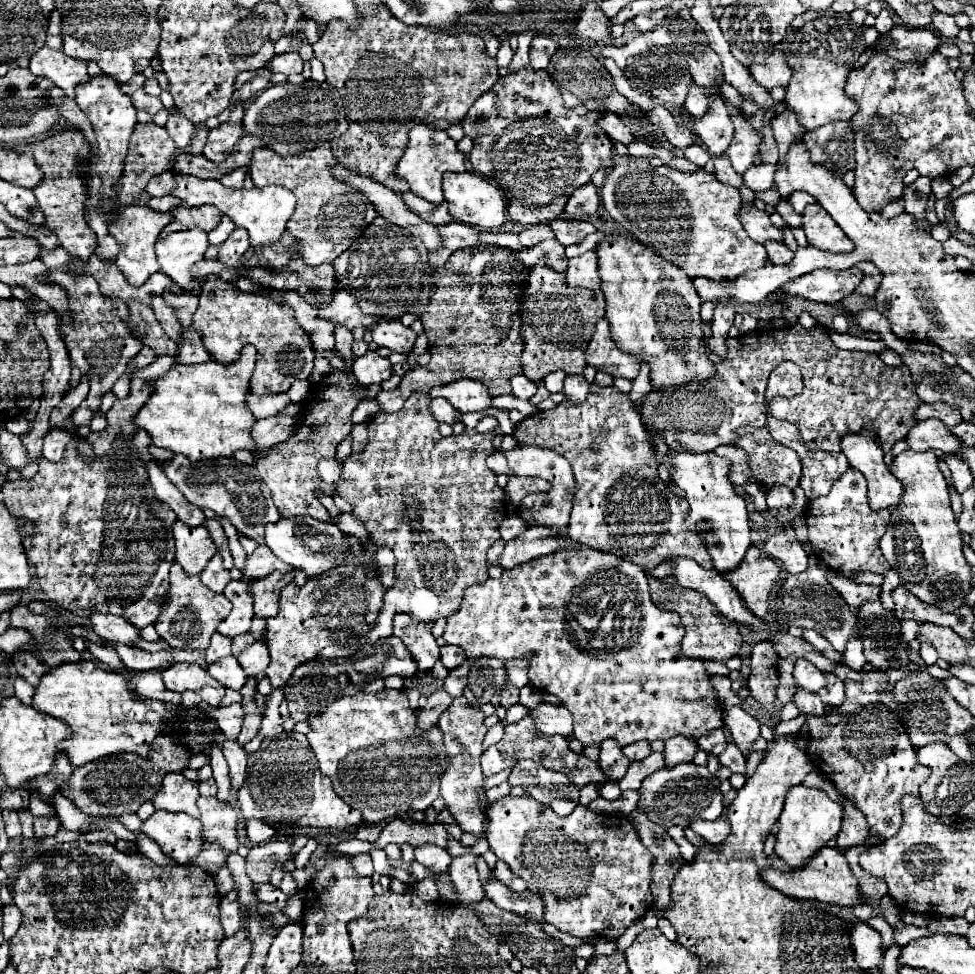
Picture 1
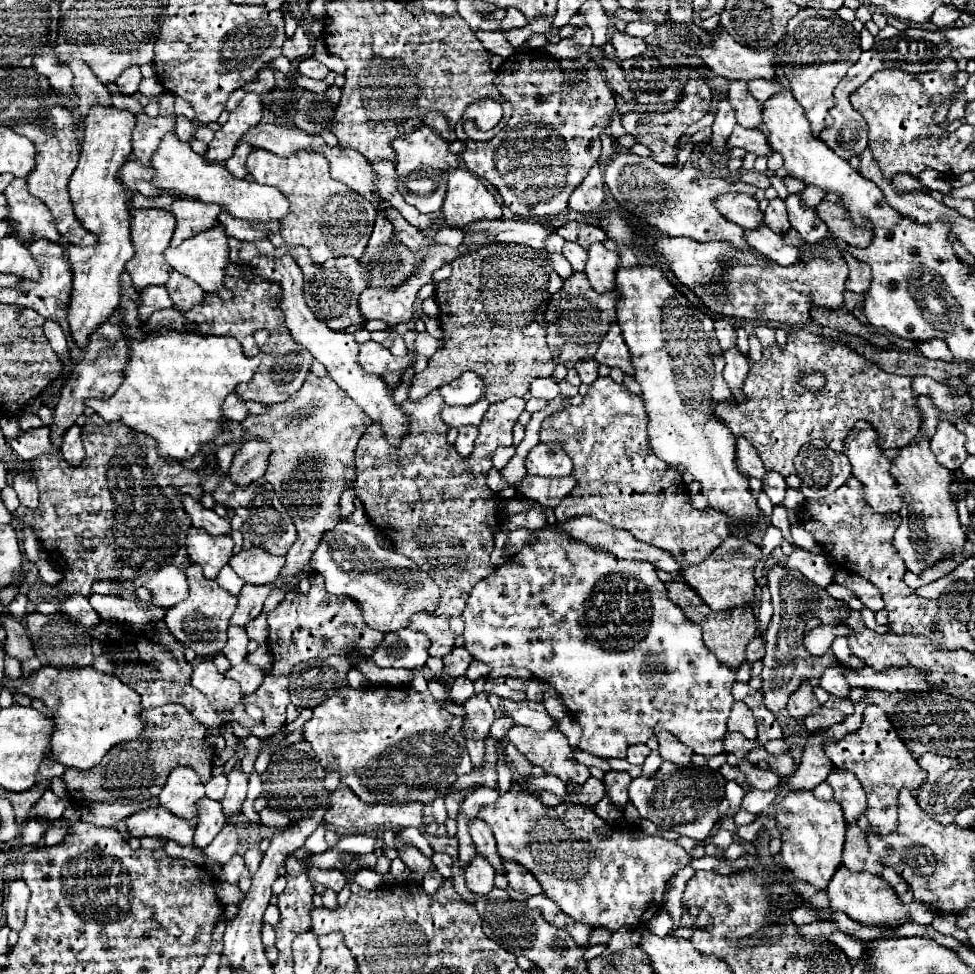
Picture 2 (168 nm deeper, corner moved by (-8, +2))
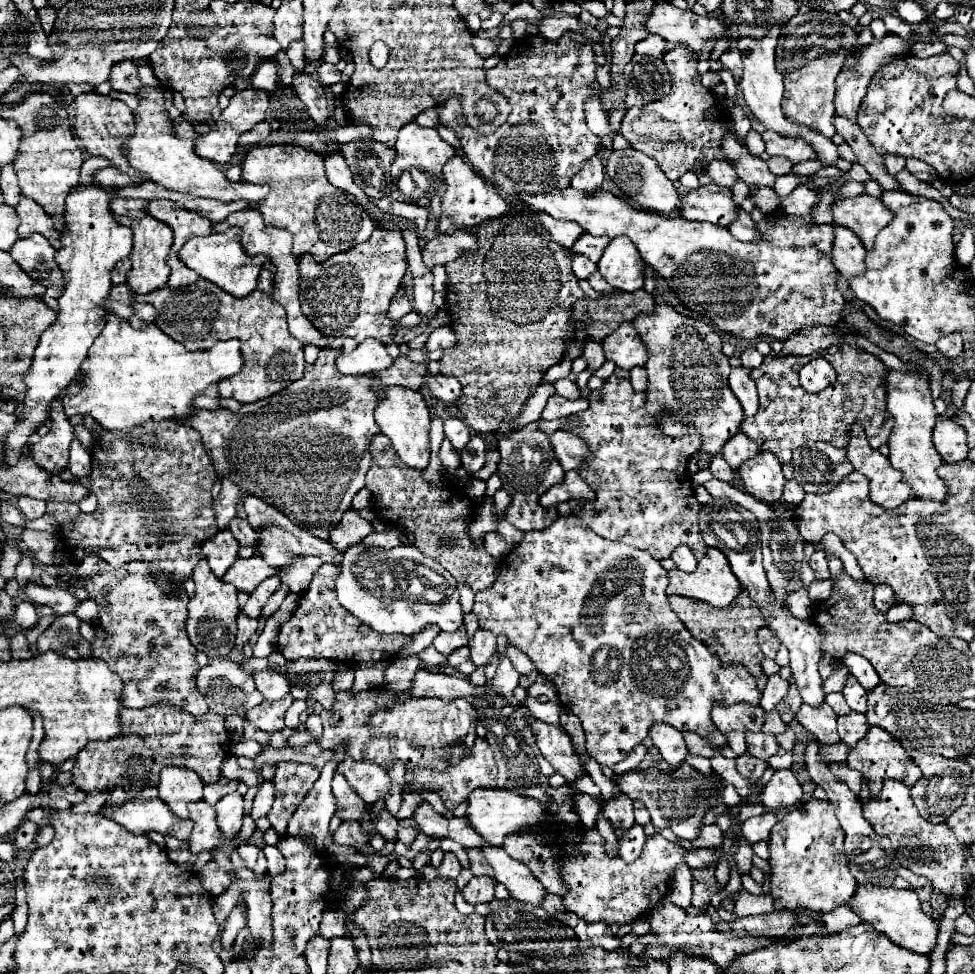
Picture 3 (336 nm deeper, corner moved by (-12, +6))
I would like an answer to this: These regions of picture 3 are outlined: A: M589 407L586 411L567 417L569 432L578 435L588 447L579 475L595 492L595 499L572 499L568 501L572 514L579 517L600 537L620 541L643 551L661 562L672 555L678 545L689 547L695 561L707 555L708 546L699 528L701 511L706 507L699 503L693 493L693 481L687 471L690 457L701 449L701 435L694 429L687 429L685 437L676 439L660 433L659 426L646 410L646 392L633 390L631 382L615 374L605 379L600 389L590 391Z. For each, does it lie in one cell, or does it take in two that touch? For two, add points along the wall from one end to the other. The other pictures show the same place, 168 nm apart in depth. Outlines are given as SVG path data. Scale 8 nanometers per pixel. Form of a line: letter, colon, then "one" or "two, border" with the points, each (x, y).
A: one

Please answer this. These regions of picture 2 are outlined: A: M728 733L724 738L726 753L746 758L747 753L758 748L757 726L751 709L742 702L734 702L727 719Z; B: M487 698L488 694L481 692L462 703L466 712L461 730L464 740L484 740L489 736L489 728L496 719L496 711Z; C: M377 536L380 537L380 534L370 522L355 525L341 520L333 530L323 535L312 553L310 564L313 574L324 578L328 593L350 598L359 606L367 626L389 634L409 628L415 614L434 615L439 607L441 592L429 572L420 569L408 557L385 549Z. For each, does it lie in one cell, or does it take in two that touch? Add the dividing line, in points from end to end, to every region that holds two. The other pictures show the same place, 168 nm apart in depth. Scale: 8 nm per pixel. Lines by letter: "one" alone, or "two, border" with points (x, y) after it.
A: two, border (728, 732), (738, 731), (748, 738), (755, 740)
B: one
C: one

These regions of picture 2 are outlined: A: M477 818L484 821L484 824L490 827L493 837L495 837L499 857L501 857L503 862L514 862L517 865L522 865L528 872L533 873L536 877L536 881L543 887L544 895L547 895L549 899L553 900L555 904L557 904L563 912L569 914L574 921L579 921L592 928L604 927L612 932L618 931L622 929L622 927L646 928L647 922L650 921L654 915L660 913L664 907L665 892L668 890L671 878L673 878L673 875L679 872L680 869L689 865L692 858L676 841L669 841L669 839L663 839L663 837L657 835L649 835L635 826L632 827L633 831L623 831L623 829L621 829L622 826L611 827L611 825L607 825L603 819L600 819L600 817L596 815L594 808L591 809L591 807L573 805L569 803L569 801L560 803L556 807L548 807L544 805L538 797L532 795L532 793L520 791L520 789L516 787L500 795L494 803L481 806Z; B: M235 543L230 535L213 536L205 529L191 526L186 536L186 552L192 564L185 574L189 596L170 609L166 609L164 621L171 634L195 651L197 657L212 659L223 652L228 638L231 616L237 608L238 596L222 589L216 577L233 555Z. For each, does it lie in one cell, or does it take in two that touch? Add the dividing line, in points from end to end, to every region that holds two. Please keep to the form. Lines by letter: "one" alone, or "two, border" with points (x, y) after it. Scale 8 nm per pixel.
A: one
B: two, border (192, 564), (196, 563), (207, 578), (215, 580)

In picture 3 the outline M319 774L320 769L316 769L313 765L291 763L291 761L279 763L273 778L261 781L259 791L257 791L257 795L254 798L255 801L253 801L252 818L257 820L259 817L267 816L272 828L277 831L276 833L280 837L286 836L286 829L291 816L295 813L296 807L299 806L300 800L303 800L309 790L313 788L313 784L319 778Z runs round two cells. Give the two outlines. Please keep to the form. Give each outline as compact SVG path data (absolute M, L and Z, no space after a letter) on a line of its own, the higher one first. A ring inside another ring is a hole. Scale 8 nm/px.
M289 761L277 765L272 778L275 787L275 802L266 816L280 837L286 836L291 816L299 806L300 800L303 800L313 788L319 774L320 769L309 764Z
M263 779L259 786L259 791L255 795L255 801L253 801L253 810L251 811L252 818L254 820L259 819L259 817L266 816L273 802L275 802L275 787L272 779Z

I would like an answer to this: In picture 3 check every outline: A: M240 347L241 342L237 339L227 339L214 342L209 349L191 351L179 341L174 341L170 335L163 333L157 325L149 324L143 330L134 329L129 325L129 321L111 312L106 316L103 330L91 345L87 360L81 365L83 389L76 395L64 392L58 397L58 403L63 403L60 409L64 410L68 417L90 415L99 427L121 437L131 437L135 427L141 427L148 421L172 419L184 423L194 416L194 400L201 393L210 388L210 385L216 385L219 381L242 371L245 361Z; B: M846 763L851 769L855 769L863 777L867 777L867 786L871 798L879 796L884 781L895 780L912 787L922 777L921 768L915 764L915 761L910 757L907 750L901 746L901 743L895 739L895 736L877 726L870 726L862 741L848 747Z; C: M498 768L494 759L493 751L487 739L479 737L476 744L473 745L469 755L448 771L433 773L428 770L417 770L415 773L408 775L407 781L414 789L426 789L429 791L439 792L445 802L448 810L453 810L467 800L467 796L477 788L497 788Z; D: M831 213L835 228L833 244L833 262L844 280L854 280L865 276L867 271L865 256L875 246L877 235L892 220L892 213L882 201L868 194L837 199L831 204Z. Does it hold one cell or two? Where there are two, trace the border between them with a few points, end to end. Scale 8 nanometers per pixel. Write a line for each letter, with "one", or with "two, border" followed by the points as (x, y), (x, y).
A: one
B: one
C: one
D: two, border (836, 226), (840, 225), (848, 228), (867, 251)

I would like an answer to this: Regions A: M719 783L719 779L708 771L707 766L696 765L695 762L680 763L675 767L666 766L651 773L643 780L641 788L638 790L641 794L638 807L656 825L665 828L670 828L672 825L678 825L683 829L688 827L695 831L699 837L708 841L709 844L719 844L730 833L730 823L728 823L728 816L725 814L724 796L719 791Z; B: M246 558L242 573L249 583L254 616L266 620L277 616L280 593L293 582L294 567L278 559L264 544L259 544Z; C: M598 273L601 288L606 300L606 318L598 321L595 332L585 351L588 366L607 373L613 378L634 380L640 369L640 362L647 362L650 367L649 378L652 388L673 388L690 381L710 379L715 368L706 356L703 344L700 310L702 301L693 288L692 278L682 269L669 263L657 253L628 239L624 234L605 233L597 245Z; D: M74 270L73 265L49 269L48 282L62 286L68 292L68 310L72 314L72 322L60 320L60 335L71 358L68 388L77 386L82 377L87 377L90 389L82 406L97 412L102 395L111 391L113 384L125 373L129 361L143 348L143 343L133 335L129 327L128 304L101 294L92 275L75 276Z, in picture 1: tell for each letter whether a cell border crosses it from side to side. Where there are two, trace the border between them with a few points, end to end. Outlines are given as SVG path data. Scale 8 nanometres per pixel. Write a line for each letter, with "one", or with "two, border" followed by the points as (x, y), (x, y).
A: two, border (724, 813), (714, 820), (697, 818), (689, 827)
B: two, border (293, 571), (273, 571), (260, 578), (248, 580)
C: two, border (606, 318), (610, 325), (611, 337), (623, 350), (632, 354), (639, 362)
D: one

